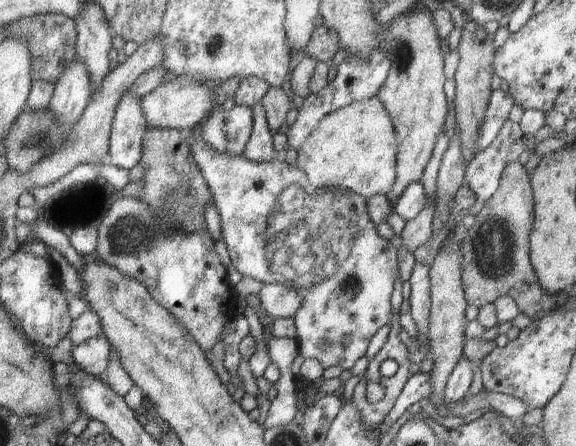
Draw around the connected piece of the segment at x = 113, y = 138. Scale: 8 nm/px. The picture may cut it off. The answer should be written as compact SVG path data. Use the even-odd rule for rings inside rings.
M126 92L112 121L107 163L128 171L134 168L142 158L146 130L140 98Z

